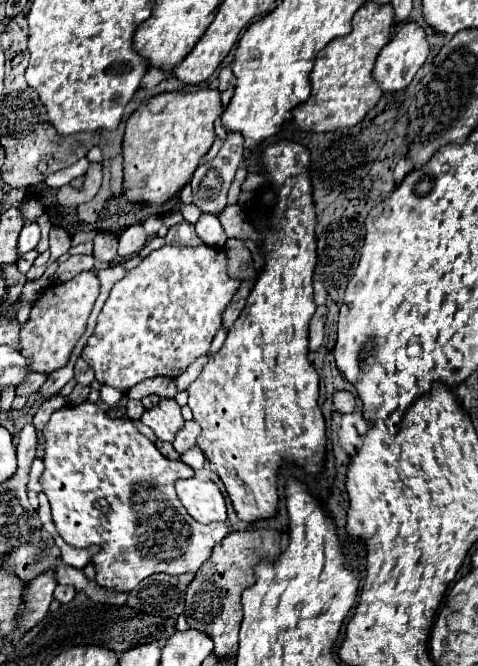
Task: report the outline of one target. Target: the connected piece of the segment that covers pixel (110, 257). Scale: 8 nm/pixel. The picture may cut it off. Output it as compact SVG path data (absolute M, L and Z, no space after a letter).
M98 232L93 241L93 256L111 263L117 256L118 236L110 232Z

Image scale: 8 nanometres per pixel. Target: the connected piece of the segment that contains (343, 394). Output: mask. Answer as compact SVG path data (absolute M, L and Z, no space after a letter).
M336 391L332 401L334 401L334 407L336 407L338 413L352 413L354 405L356 405L354 395L348 393L348 391Z

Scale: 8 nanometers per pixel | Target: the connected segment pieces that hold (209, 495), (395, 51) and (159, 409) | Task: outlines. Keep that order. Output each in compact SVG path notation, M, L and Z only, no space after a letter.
M184 479L176 483L176 493L186 507L186 511L198 523L212 523L212 521L226 521L226 503L224 495L212 481L200 479Z
M404 23L382 49L374 67L374 81L384 93L406 89L428 57L426 33L416 23Z
M162 399L156 407L142 415L142 423L146 423L158 439L172 443L176 431L184 425L184 419L180 413L180 405L174 399Z

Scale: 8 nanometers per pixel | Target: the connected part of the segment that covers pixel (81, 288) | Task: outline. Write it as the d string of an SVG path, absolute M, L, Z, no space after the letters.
M82 271L68 283L48 287L40 295L40 299L32 305L28 323L24 323L20 329L20 345L22 353L30 359L30 371L52 373L68 363L76 341L86 331L86 321L90 317L98 293L100 293L100 283L96 279L96 273Z

